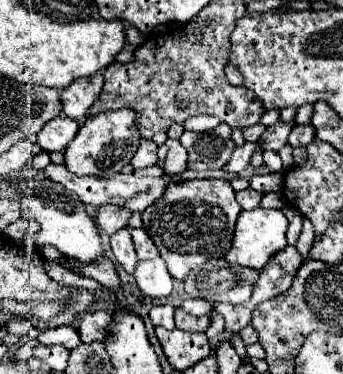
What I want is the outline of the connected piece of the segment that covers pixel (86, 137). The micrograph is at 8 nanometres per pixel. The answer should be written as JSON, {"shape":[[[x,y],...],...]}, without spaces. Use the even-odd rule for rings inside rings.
{"shape":[[[125,108],[87,118],[87,122],[79,128],[77,136],[65,148],[65,166],[77,176],[89,176],[89,174],[103,178],[115,176],[125,164],[129,164],[133,152],[137,150],[137,142],[141,138],[137,134],[133,118],[135,114]]]}

